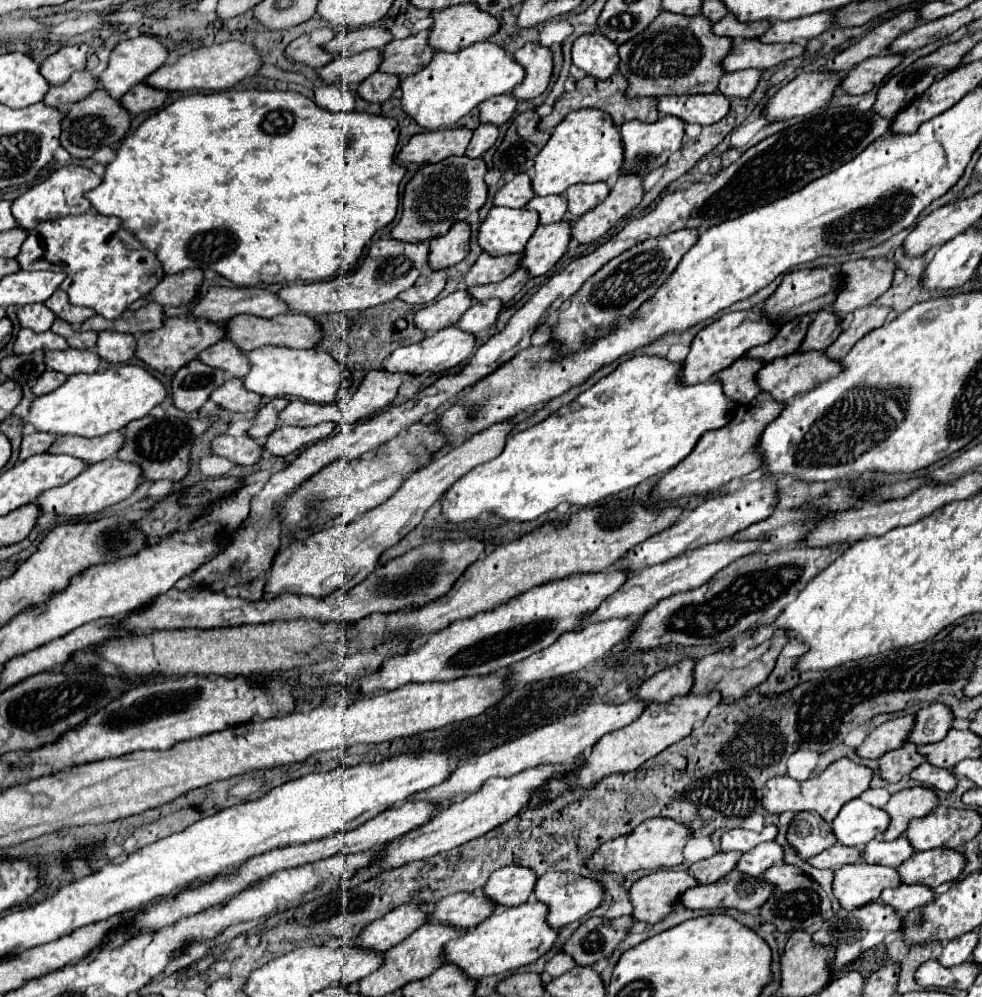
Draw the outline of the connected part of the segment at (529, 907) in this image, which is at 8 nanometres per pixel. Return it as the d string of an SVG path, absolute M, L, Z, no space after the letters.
M523 903L519 907L497 909L477 927L469 929L465 935L447 941L443 949L443 961L457 965L469 979L481 979L487 975L501 975L523 965L537 961L545 955L555 939L557 931L551 929L545 921L545 905L543 903Z

